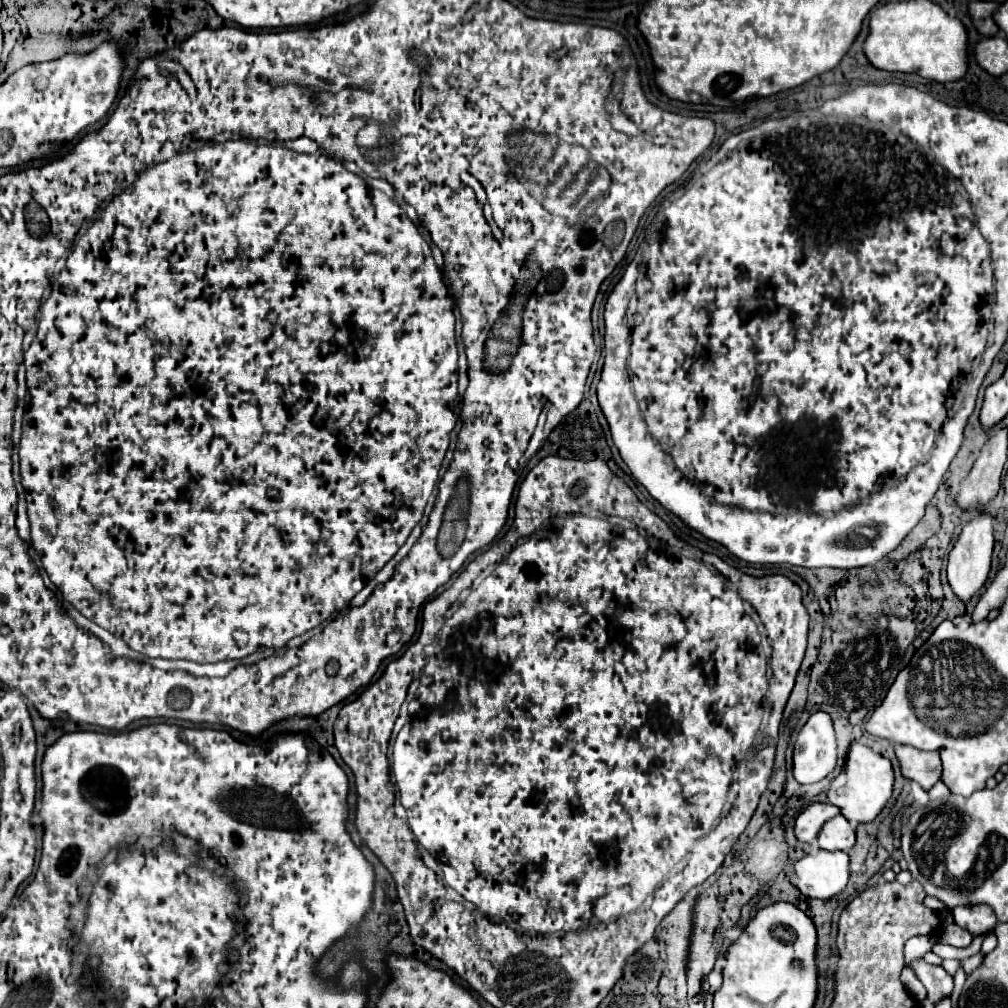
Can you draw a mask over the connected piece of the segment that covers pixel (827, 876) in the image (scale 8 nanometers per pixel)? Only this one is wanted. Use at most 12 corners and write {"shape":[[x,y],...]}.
{"shape":[[815,850],[795,864],[797,888],[831,898],[849,882],[849,854]]}

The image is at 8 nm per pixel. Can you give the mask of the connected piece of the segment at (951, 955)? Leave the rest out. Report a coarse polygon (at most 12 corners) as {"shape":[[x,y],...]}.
{"shape":[[984,936],[966,948],[937,942],[932,951],[943,959],[962,961],[980,951]]}

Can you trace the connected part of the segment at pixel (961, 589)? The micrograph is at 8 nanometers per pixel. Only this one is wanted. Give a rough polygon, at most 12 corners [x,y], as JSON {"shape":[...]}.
{"shape":[[975,514],[949,554],[949,586],[967,604],[985,586],[993,518]]}

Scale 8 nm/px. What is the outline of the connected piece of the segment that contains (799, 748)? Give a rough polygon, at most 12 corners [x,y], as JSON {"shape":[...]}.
{"shape":[[815,712],[793,750],[799,784],[815,784],[837,766],[827,712]]}

